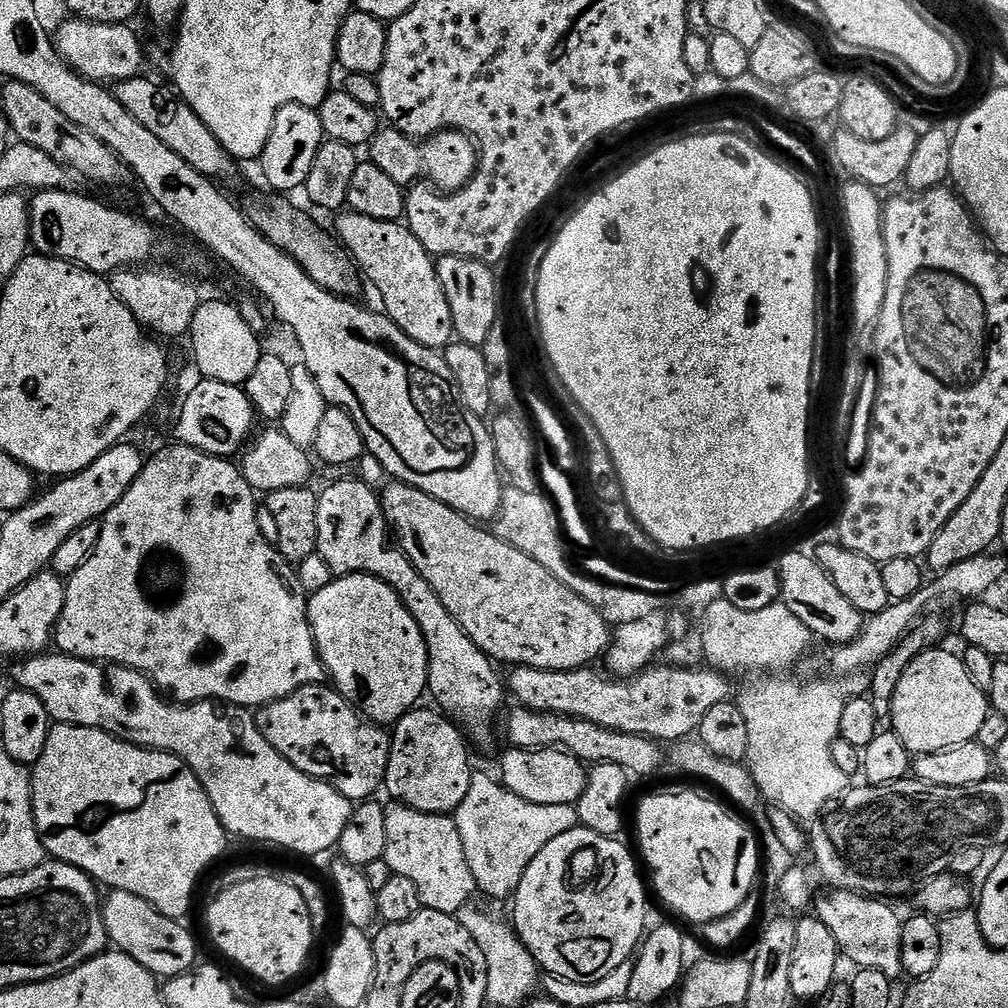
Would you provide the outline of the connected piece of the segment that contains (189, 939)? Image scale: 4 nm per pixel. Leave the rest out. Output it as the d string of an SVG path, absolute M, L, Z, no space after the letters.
M112 890L107 895L102 900L104 925L109 941L119 951L134 958L134 962L157 978L171 978L192 971L197 960L196 940L190 929L183 928L185 925L181 921L166 918L166 914L150 906L150 902L126 894L126 890Z

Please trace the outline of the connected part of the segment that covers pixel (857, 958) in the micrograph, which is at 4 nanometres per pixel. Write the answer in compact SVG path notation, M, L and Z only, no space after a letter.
M832 890L829 891L827 894L828 896L820 896L817 895L814 900L814 912L815 915L824 923L826 926L826 930L830 930L830 934L834 934L834 942L838 947L840 947L840 954L841 957L845 961L849 960L850 963L856 964L855 967L857 969L865 968L866 970L878 970L882 974L886 974L887 976L896 978L904 972L904 967L902 966L902 962L900 959L902 958L902 930L904 929L904 925L902 923L902 916L899 916L898 913L895 912L894 909L891 908L891 903L885 902L883 899L880 898L869 898L866 896L859 896L856 892L841 892L839 890Z

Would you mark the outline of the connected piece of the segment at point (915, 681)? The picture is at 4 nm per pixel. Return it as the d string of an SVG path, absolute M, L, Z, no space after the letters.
M932 646L906 666L894 690L890 728L902 738L909 754L925 756L973 743L989 711L987 695L970 682L963 659L957 653L955 656L943 652L940 646Z

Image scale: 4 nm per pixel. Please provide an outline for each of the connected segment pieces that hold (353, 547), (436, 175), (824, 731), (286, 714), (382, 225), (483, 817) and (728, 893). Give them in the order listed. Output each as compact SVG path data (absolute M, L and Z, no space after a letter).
M340 480L325 492L321 491L319 498L317 552L326 558L336 576L367 572L395 590L406 610L410 610L414 622L418 622L418 630L422 630L428 647L428 692L440 703L437 704L439 711L450 714L473 745L490 743L492 719L506 697L505 681L496 673L497 665L468 637L466 630L458 626L454 614L442 606L442 598L434 594L430 582L422 578L390 539L377 489L360 480Z
M391 126L381 127L373 134L366 145L367 159L378 170L402 186L411 186L417 182L427 182L433 189L441 193L457 192L470 182L476 173L478 153L475 143L467 132L445 130L436 132L433 136L423 139L406 136L397 128Z
M867 671L853 672L852 675L843 677L842 682L836 678L831 679L832 680L812 680L809 684L799 684L798 681L787 680L784 676L764 676L761 680L754 681L753 684L738 697L738 703L742 710L742 718L746 718L746 735L750 737L750 746L748 747L748 758L746 761L749 774L754 778L760 795L765 801L773 800L773 802L776 803L775 807L779 809L779 811L788 812L801 822L815 821L820 813L824 811L826 802L830 802L834 798L841 796L843 792L848 791L850 778L846 774L842 774L842 770L838 770L838 766L834 762L832 744L840 735L842 710L846 710L846 702L853 696L865 695L872 687L872 678Z
M327 683L302 686L286 698L265 704L255 718L262 738L302 774L334 786L353 802L371 800L381 791L392 737L335 687Z
M351 210L339 213L334 235L354 261L363 279L376 287L383 311L414 342L427 348L442 350L454 339L454 322L450 314L450 302L438 282L436 260L414 238L407 223L391 220L382 222L378 218L366 218Z
M477 771L472 777L470 788L466 790L466 798L462 798L462 806L458 806L454 813L458 835L465 850L465 860L469 863L477 889L496 900L507 901L515 897L516 888L522 882L522 874L526 874L526 866L530 861L538 858L538 854L542 854L542 850L550 846L558 834L568 832L569 821L556 820L556 816L558 810L554 806L538 806L534 802L526 802L526 798L518 798L518 794L505 788L495 775L487 776Z
M656 792L653 794L653 796L648 796L645 798L644 801L640 804L640 809L636 812L636 836L638 839L640 839L640 852L639 855L642 857L644 855L644 860L646 863L648 863L648 868L650 871L652 871L652 880L654 883L656 883L656 892L658 895L661 896L662 899L665 900L666 903L669 904L670 907L673 908L674 911L677 912L678 915L681 916L684 920L689 920L690 923L693 924L693 926L699 926L702 924L709 924L710 922L714 922L718 918L726 918L726 914L730 914L734 910L738 910L738 906L742 906L742 902L746 902L746 898L748 896L753 895L754 889L752 888L756 884L756 875L760 872L760 848L758 845L756 845L756 836L754 833L751 832L750 829L747 828L746 825L743 824L742 821L739 820L738 817L735 816L737 813L735 811L727 812L726 809L723 808L722 805L719 804L716 800L711 800L708 796L699 796L696 792Z

